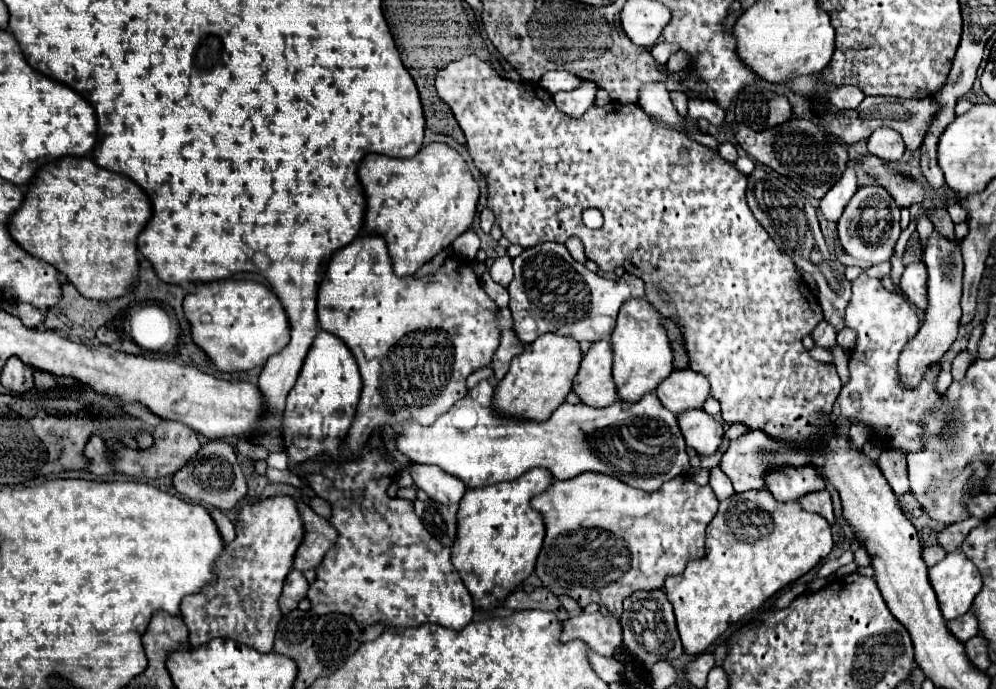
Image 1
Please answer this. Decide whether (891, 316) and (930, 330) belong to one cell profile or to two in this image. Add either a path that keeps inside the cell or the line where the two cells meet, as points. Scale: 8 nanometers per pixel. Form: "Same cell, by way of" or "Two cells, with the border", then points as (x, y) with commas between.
Two cells, with the border (922, 317), (922, 325), (919, 332), (903, 347), (899, 355), (898, 374), (900, 377)

